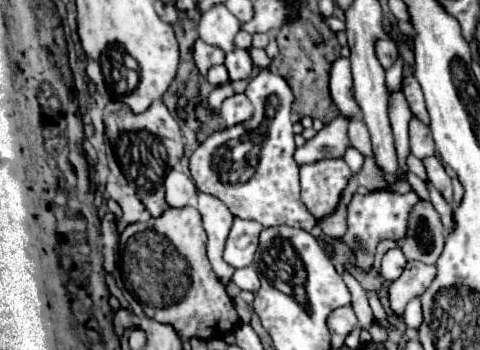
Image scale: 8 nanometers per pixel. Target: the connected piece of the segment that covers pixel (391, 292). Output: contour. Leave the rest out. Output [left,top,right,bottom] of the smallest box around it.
[388,261,436,315]

